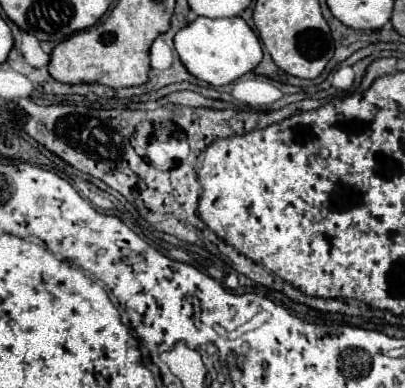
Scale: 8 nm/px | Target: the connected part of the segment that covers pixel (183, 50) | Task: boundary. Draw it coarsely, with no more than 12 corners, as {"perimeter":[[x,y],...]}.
{"perimeter":[[197,17],[175,35],[191,75],[233,83],[263,59],[241,17]]}

